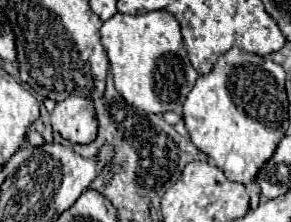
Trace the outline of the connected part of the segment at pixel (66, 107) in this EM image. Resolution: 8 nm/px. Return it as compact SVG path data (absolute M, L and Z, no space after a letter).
M68 97L52 111L52 127L70 143L88 145L96 141L98 119L86 97Z

